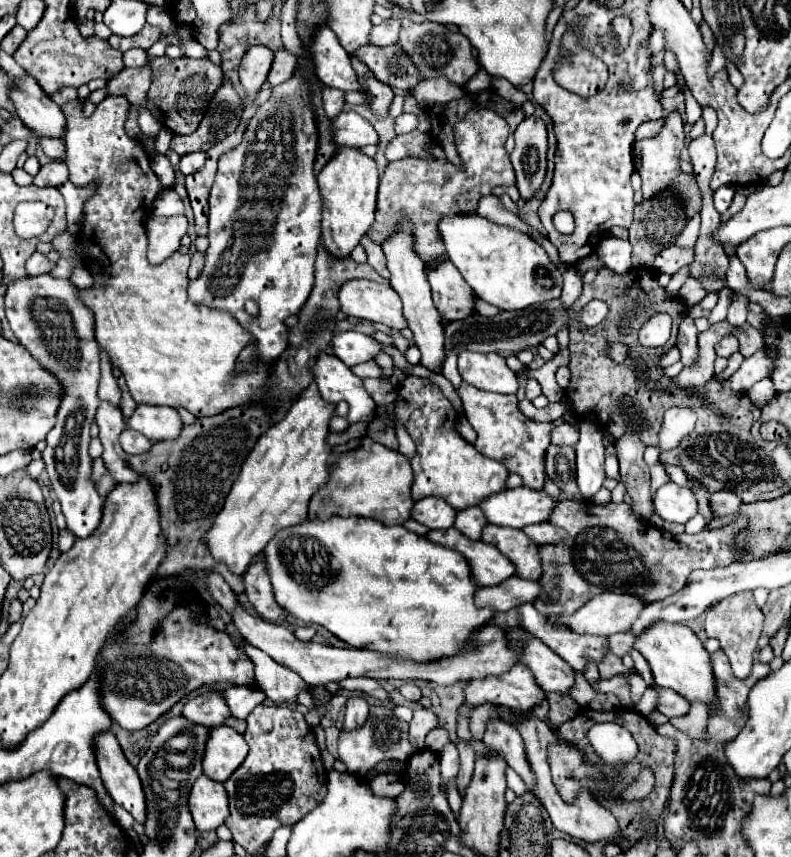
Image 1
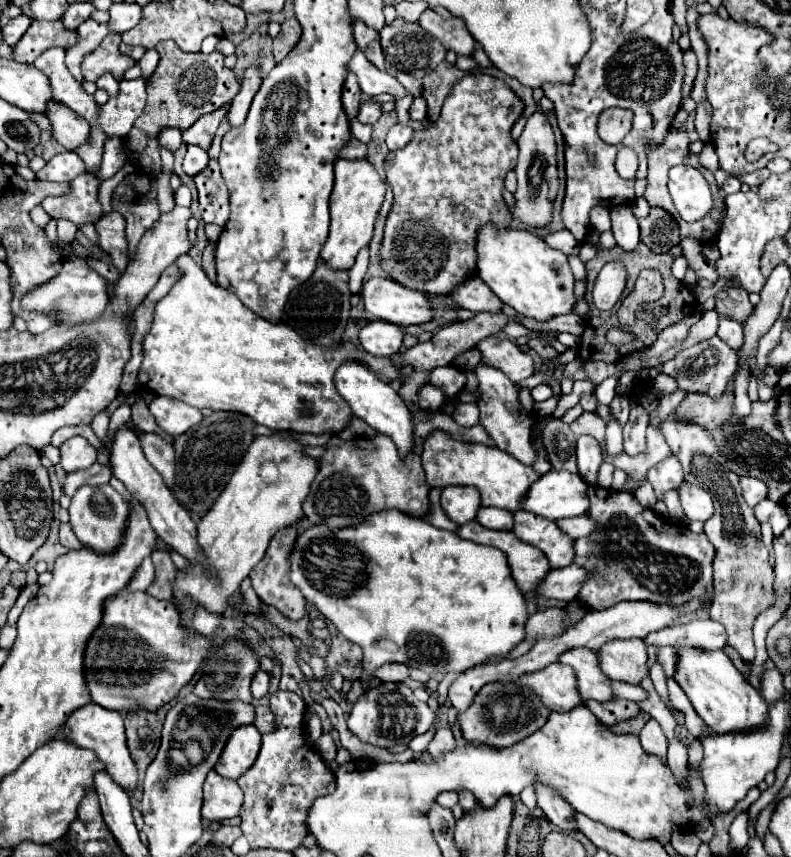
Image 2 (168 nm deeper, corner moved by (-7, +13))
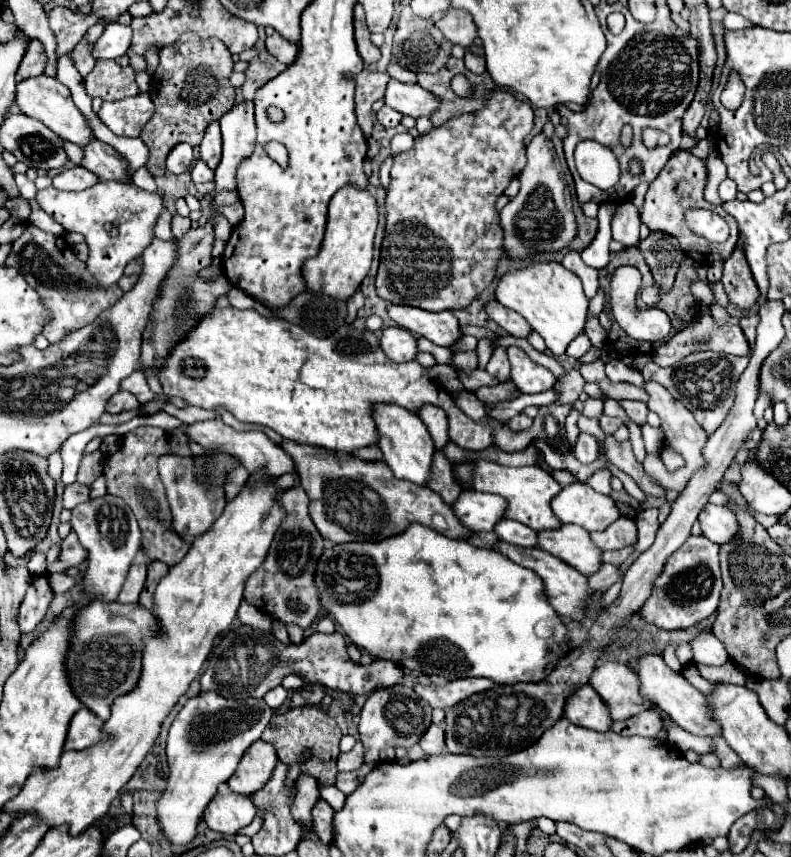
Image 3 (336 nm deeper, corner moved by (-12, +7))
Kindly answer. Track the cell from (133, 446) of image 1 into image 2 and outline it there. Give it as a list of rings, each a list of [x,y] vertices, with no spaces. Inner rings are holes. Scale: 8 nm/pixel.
[[[145,432],[139,436],[141,448],[145,458],[151,462],[151,466],[163,476],[163,480],[167,482],[167,486],[173,486],[175,480],[175,464],[173,464],[173,446],[169,442],[165,442],[159,434],[151,434]]]

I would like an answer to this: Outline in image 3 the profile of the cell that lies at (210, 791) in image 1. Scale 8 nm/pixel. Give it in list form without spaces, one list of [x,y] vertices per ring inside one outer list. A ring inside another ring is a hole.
[[[228,784],[218,786],[218,792],[206,806],[202,818],[206,826],[220,834],[236,836],[244,826],[248,826],[256,816],[252,800],[244,794],[236,794]]]

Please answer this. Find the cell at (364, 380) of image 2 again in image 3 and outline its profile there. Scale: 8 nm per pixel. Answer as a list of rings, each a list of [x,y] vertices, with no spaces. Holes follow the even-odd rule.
[[[376,406],[374,420],[378,426],[378,436],[380,436],[378,446],[384,454],[386,464],[394,472],[394,476],[398,480],[410,480],[418,486],[426,486],[430,480],[432,456],[436,448],[434,448],[432,436],[428,434],[428,428],[424,426],[424,422],[416,414],[410,414],[408,410],[402,410],[400,406]]]

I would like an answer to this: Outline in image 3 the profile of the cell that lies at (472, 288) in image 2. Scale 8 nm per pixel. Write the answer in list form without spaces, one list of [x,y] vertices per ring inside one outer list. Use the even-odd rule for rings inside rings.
[[[490,302],[486,306],[486,312],[488,316],[498,322],[510,336],[516,336],[516,338],[528,338],[528,334],[532,332],[530,324],[514,310],[508,310],[504,308],[500,302]]]

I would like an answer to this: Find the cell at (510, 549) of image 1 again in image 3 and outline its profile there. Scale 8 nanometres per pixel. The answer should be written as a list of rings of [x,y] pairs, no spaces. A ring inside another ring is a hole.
[[[564,524],[558,530],[540,532],[538,548],[558,556],[586,576],[596,574],[602,566],[602,550],[590,540],[588,530],[576,524]]]

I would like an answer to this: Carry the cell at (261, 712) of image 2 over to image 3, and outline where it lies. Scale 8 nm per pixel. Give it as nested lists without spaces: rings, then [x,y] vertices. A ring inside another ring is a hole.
[[[302,706],[292,708],[286,714],[278,714],[270,720],[270,726],[266,726],[262,740],[270,742],[276,748],[278,760],[286,766],[292,766],[294,762],[300,762],[306,752],[310,752],[310,760],[302,764],[302,774],[316,778],[318,786],[330,786],[336,784],[336,758],[340,754],[338,742],[342,738],[342,732],[332,716],[322,712],[316,706]]]

